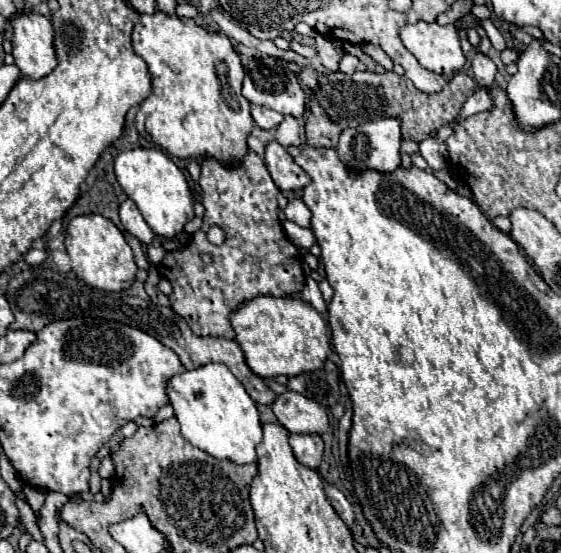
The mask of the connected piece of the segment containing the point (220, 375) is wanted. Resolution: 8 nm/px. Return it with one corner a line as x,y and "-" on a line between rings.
206,364
170,378
166,392
182,426
182,436
218,460
254,464
256,446
262,442
262,424
254,400
242,382
224,364

